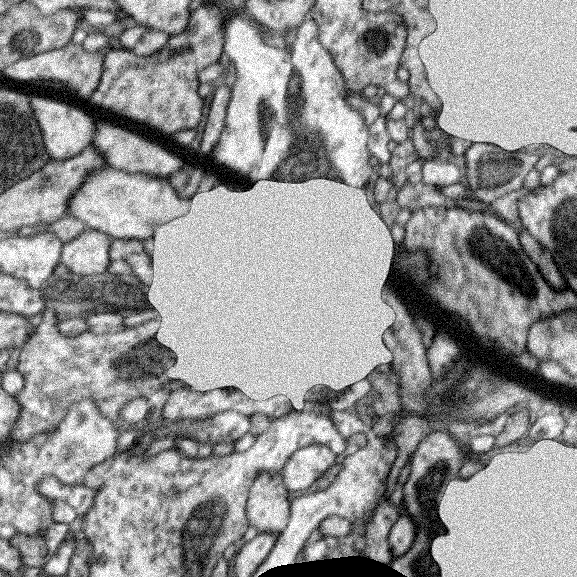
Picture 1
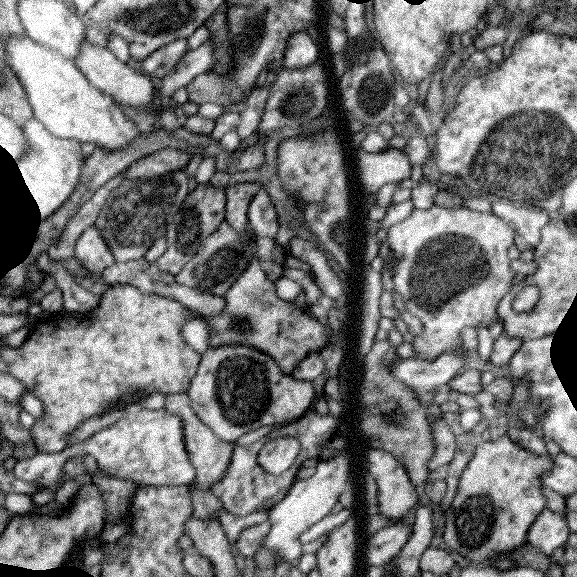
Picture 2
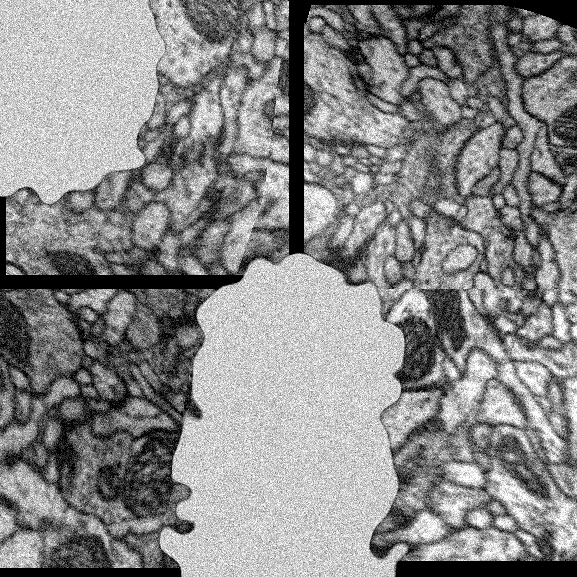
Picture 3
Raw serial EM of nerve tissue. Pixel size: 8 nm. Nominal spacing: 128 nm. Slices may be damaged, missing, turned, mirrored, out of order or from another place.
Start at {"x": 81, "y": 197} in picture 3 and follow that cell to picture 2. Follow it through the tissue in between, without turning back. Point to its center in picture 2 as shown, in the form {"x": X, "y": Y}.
{"x": 261, "y": 33}

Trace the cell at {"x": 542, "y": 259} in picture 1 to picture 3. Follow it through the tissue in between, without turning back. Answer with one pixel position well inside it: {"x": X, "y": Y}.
{"x": 447, "y": 111}

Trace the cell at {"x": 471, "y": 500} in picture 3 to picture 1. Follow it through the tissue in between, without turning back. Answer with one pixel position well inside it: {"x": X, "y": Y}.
{"x": 157, "y": 360}

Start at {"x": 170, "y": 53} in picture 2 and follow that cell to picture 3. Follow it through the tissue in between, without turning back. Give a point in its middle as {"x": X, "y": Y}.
{"x": 23, "y": 406}

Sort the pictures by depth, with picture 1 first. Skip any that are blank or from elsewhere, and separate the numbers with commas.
1, 2, 3

